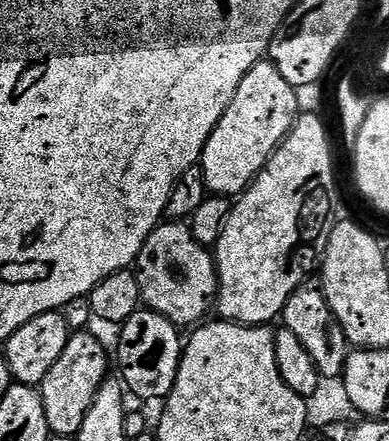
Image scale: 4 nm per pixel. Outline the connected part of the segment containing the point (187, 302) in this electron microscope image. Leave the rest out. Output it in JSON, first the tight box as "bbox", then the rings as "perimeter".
{"bbox":[134,222,218,326],"perimeter":[[[161,222],[146,238],[134,265],[140,299],[151,311],[162,314],[177,326],[196,326],[214,308],[218,291],[216,262],[213,253],[192,237],[192,229],[184,222]]]}

